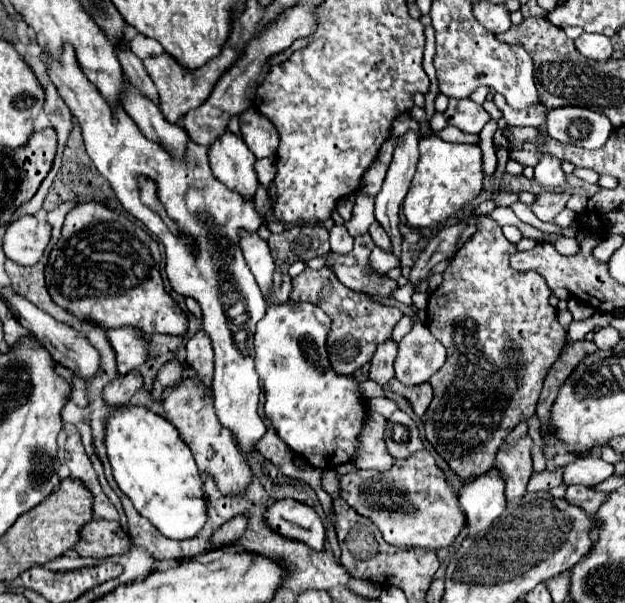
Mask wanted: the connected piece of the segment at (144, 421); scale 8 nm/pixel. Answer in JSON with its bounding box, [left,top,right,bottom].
[104,405,208,539]

